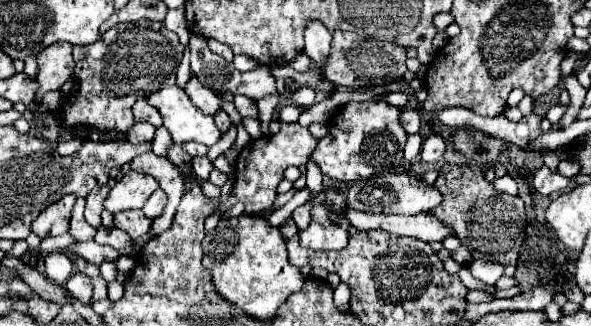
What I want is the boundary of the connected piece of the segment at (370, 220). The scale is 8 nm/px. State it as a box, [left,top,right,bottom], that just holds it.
[344,208,452,242]

